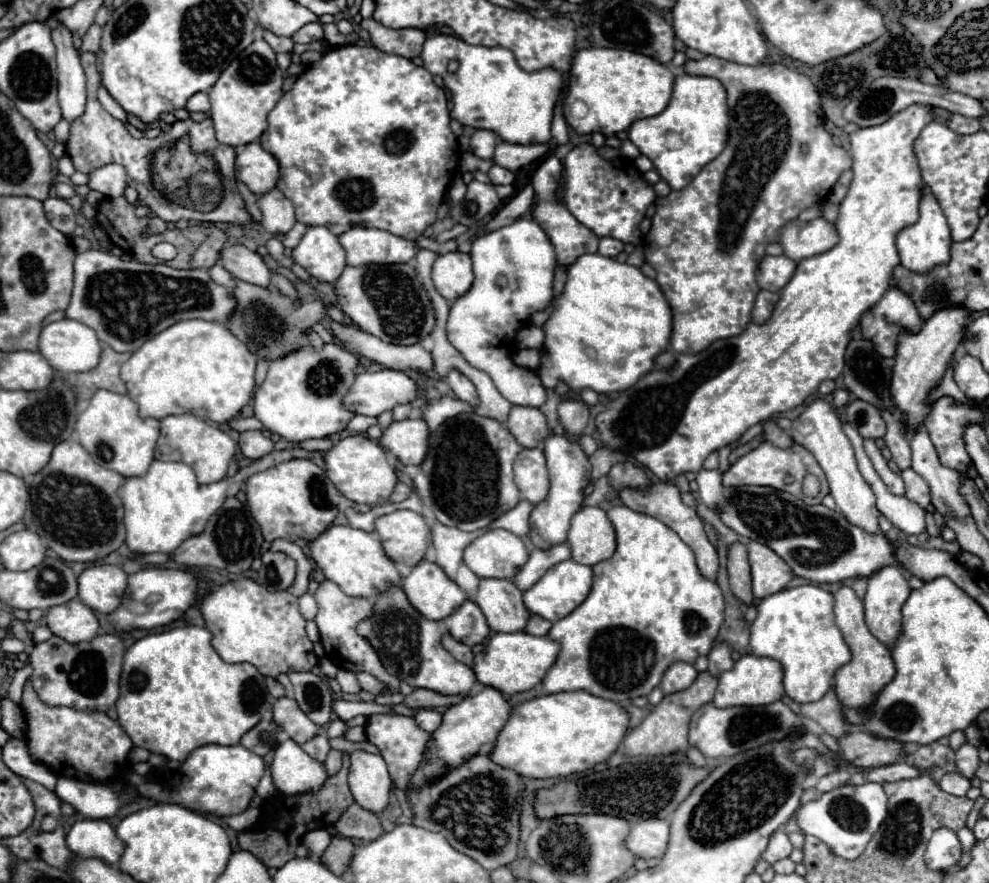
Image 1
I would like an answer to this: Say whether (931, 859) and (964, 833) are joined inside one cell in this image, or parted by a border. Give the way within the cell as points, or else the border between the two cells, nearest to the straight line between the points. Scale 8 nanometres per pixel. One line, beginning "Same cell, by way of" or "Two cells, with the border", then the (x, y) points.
Two cells, with the border (957, 833), (957, 837), (963, 848), (963, 853), (960, 862), (958, 863), (958, 867)

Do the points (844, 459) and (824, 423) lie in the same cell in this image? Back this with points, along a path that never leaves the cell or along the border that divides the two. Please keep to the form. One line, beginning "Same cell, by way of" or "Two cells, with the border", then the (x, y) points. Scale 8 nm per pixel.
Same cell, by way of (831, 442)

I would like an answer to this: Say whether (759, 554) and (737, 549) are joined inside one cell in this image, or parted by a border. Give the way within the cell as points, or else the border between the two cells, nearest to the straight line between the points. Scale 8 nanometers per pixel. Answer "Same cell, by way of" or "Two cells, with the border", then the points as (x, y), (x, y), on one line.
Two cells, with the border (747, 544), (749, 562), (751, 565), (752, 591), (756, 601)

